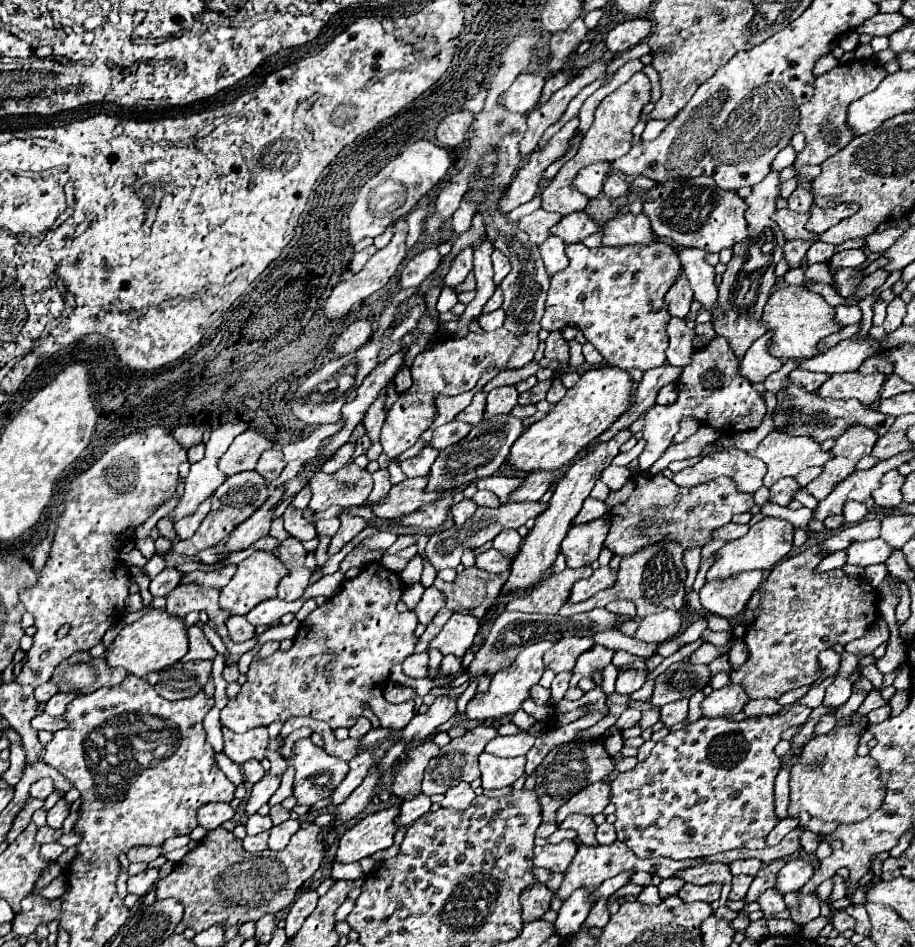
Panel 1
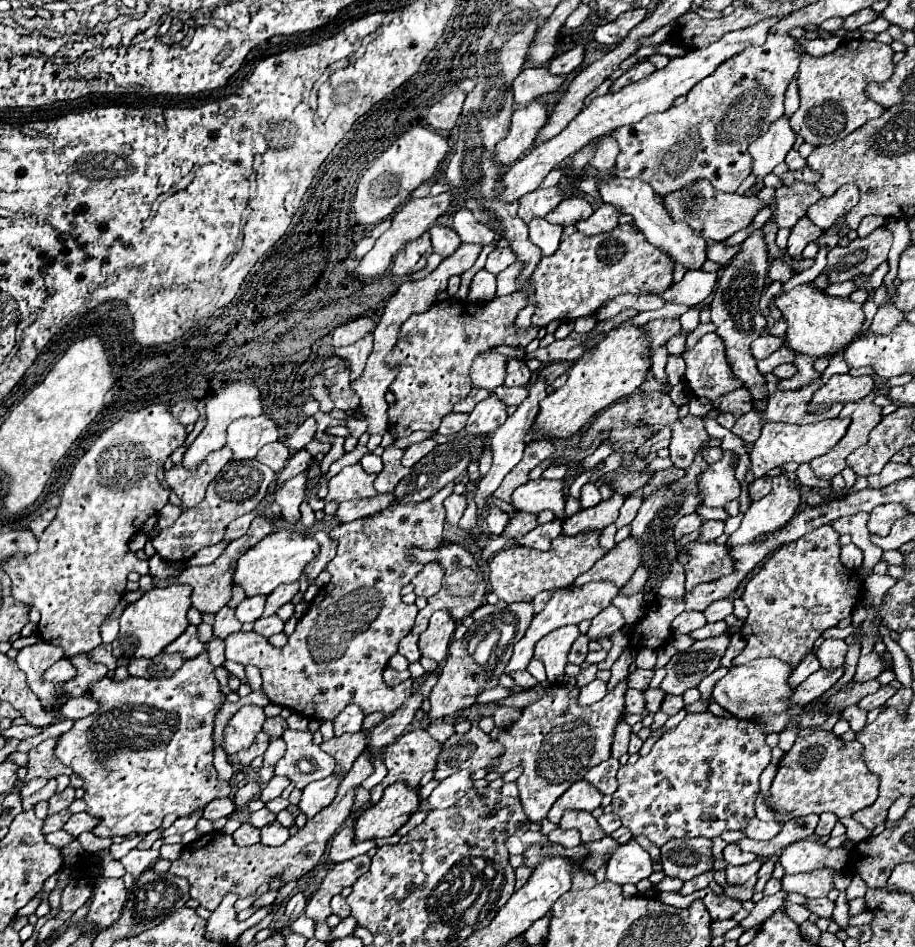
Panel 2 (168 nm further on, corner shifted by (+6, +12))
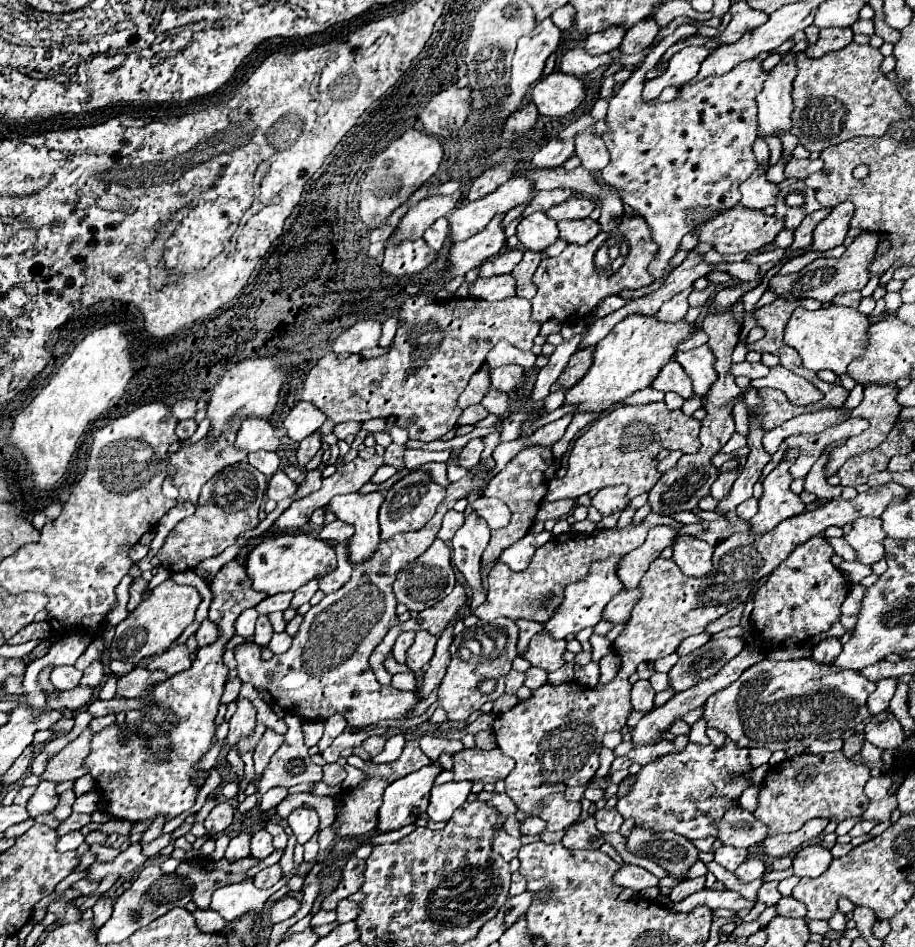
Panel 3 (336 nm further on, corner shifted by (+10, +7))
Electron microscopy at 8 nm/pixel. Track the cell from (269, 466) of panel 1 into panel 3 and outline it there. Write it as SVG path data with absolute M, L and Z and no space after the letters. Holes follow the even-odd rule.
M255 451L255 453L249 453L247 461L255 469L265 473L267 477L271 477L279 469L279 465L281 465L281 459L279 459L279 455L275 451Z

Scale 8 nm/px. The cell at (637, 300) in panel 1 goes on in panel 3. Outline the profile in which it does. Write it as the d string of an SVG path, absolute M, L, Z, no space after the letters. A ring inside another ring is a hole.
M623 217L617 229L609 233L599 233L585 245L569 243L565 251L557 257L543 257L539 263L533 283L537 287L537 295L531 299L531 319L537 323L545 323L549 319L557 319L559 323L567 323L573 319L583 319L591 315L591 311L609 295L619 295L625 289L639 289L653 283L653 275L649 273L649 263L657 255L657 243L651 237L651 229L645 219Z

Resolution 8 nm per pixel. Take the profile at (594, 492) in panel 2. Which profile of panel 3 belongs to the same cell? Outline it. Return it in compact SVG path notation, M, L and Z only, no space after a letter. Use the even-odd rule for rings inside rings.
M625 485L599 489L597 495L591 499L591 505L599 513L603 513L603 515L611 515L615 511L623 511L629 505L629 501L625 499L625 493L627 493L627 487Z

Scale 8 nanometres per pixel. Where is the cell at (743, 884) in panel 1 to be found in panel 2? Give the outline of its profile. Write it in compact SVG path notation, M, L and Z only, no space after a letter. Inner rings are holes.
M757 858L745 866L727 866L727 882L729 884L745 884L751 876L755 876L759 872L761 864L763 864L763 860Z

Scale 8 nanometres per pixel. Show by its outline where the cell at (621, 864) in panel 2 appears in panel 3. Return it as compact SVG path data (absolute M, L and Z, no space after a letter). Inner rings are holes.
M621 863L613 875L613 883L619 887L629 887L633 891L643 891L647 887L657 885L659 879L643 867L637 867L631 863Z

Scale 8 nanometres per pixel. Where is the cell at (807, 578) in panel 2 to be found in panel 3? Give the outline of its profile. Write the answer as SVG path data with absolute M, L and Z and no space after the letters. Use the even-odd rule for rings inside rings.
M815 535L797 545L793 553L765 577L753 595L753 611L749 617L753 631L761 639L769 641L773 647L795 647L829 631L829 627L839 621L841 603L845 601L851 583L837 567L833 567L833 555L831 543L823 535Z

